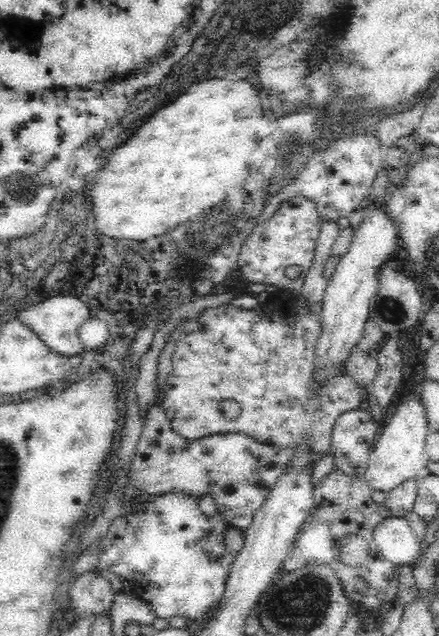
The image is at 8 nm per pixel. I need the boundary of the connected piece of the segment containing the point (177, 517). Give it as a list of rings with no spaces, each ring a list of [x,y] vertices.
[[[179,490],[152,496],[143,509],[137,509],[137,513],[127,512],[116,517],[106,532],[94,541],[96,565],[89,572],[104,579],[113,593],[132,595],[148,603],[156,618],[182,617],[196,620],[203,613],[213,611],[224,592],[226,573],[234,560],[225,559],[229,553],[225,547],[225,531],[229,527],[234,527],[231,518],[217,510],[213,514],[205,514],[192,493]]]

